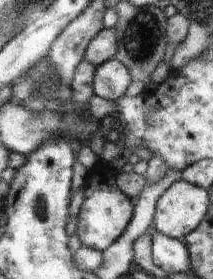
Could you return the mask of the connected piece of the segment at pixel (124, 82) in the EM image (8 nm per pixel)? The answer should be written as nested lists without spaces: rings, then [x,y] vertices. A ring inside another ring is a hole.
[[[112,58],[95,68],[93,91],[102,98],[116,101],[123,97],[134,83],[131,72],[118,59]]]

